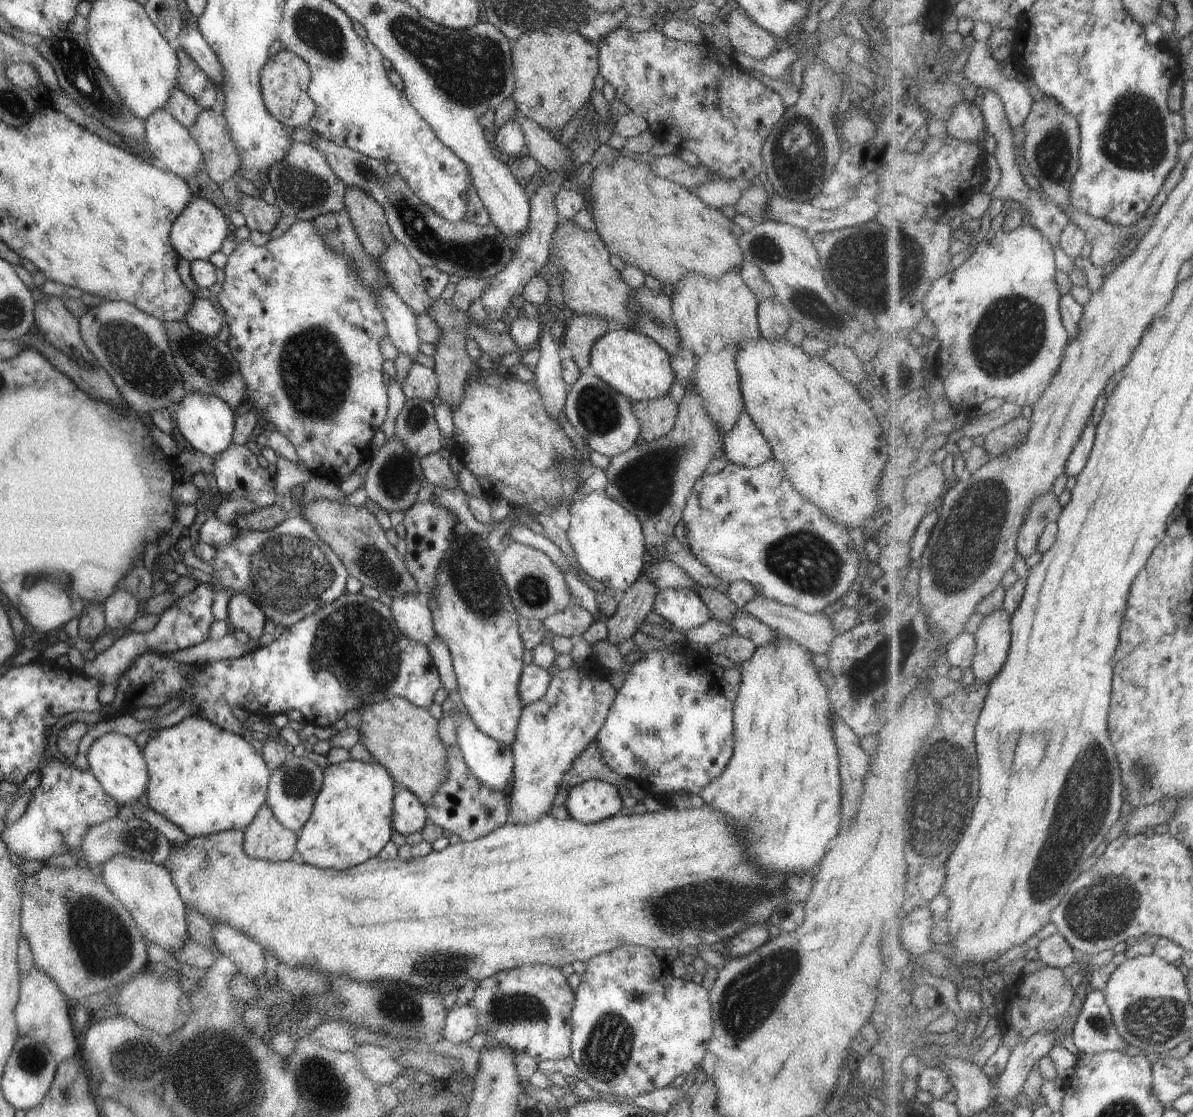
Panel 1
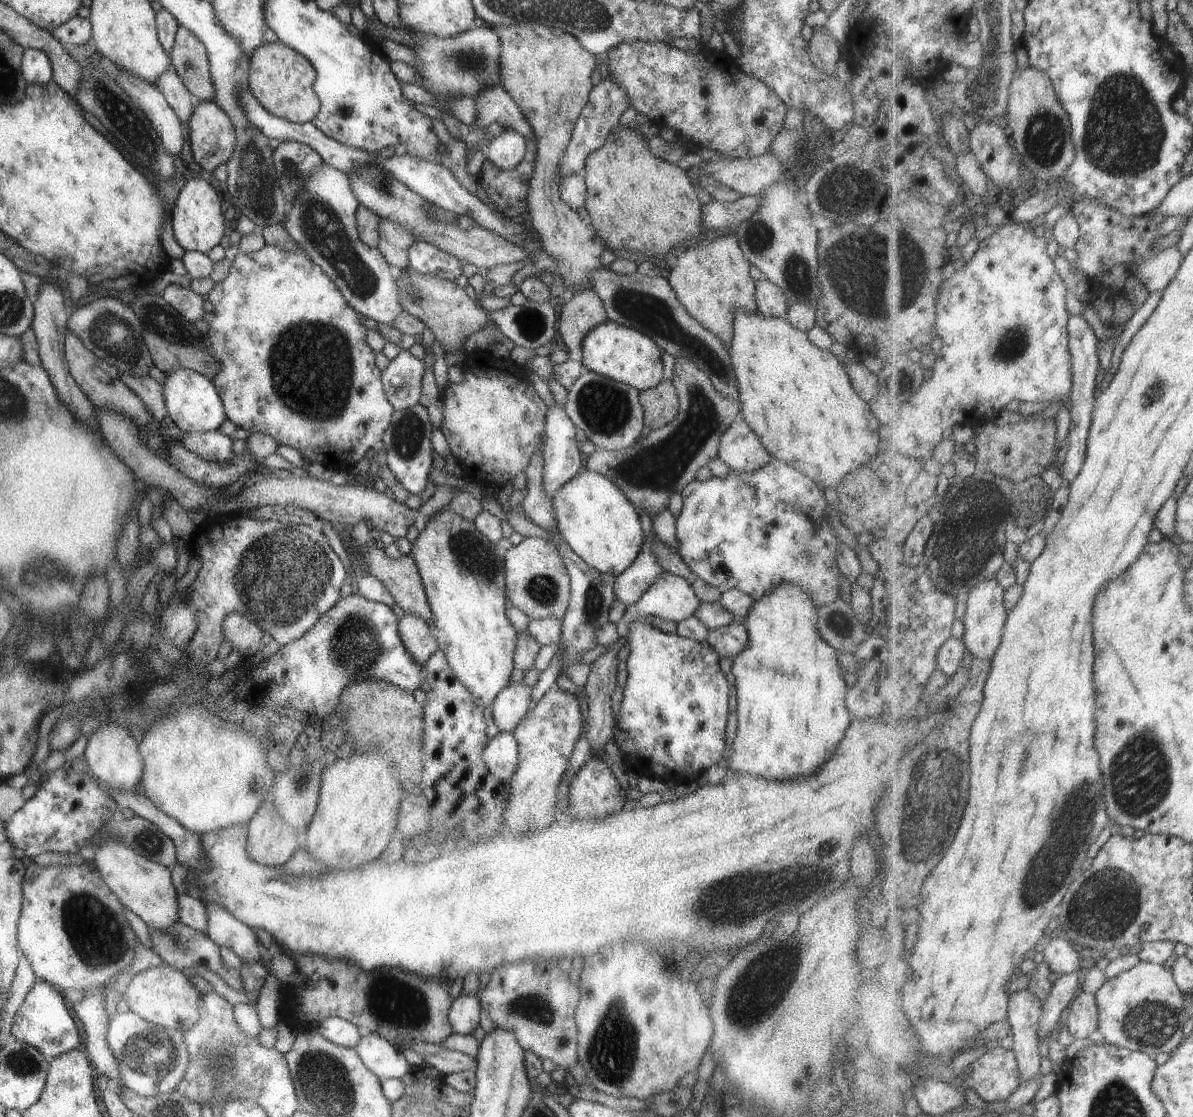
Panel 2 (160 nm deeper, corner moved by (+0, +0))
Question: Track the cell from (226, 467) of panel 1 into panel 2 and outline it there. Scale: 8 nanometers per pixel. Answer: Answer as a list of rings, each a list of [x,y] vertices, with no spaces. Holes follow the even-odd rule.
[[[218,430],[197,434],[184,433],[182,442],[185,449],[197,454],[197,457],[224,467],[234,458],[231,449],[233,438],[221,434]]]

